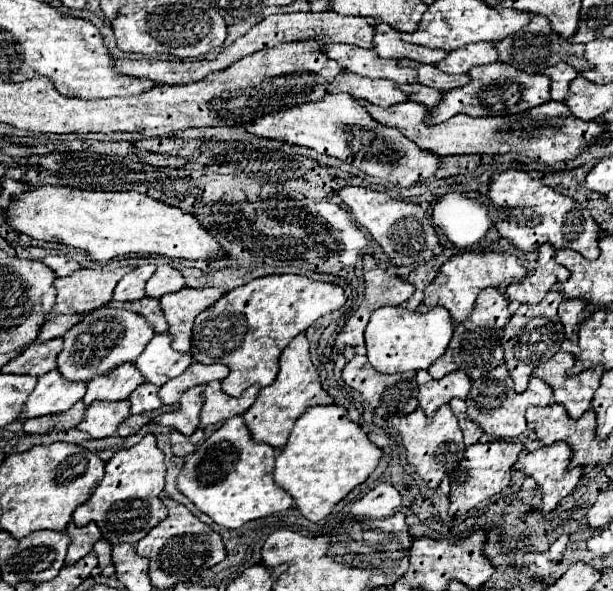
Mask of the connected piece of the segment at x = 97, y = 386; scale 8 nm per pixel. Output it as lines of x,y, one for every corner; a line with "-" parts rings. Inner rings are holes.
121,364
109,374
97,376
91,382
87,382
87,392
83,396
85,406
89,406
95,400
125,400
139,384
143,384
145,378
141,372
131,364

